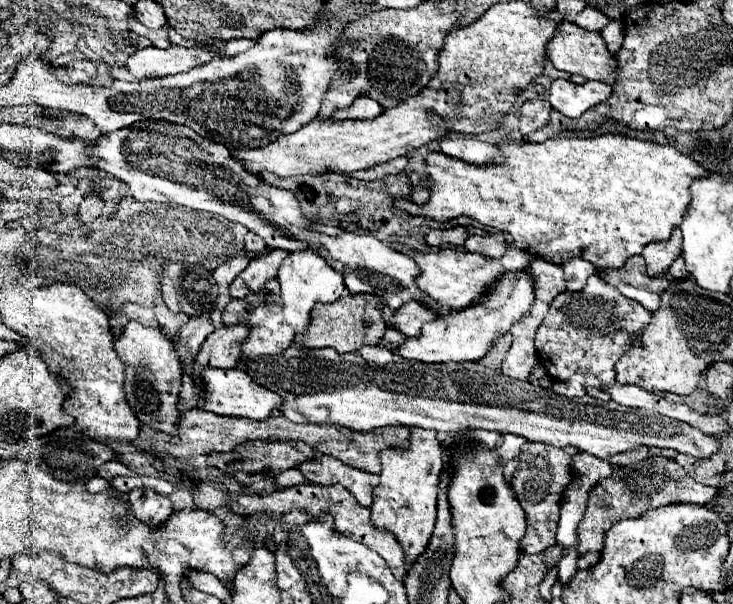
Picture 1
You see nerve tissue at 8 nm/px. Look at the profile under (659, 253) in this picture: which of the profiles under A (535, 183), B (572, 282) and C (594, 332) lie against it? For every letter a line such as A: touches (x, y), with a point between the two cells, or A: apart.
A: touches (659, 240)
B: apart
C: apart

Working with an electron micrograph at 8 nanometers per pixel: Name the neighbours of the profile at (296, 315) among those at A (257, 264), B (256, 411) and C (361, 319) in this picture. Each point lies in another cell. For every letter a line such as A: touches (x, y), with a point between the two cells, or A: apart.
A: touches (280, 265)
B: apart
C: touches (314, 307)

